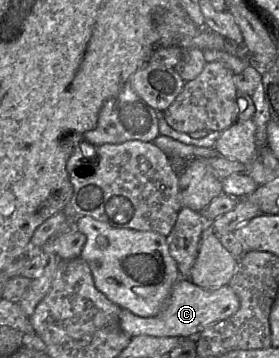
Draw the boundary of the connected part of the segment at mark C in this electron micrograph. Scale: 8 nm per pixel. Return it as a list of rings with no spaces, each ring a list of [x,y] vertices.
[[[179,279],[173,285],[163,309],[157,315],[141,317],[129,310],[121,309],[120,326],[132,338],[147,335],[195,339],[207,327],[234,315],[239,307],[239,298],[228,285],[216,289],[203,289],[188,279]]]

